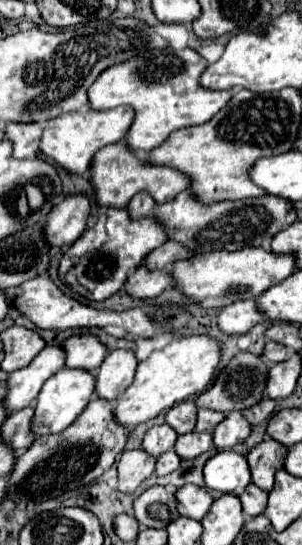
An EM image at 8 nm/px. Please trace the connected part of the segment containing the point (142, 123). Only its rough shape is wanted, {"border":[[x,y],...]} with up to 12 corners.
{"border":[[194,49],[110,65],[88,89],[96,111],[130,105],[130,151],[210,121],[230,91],[198,85]]}

